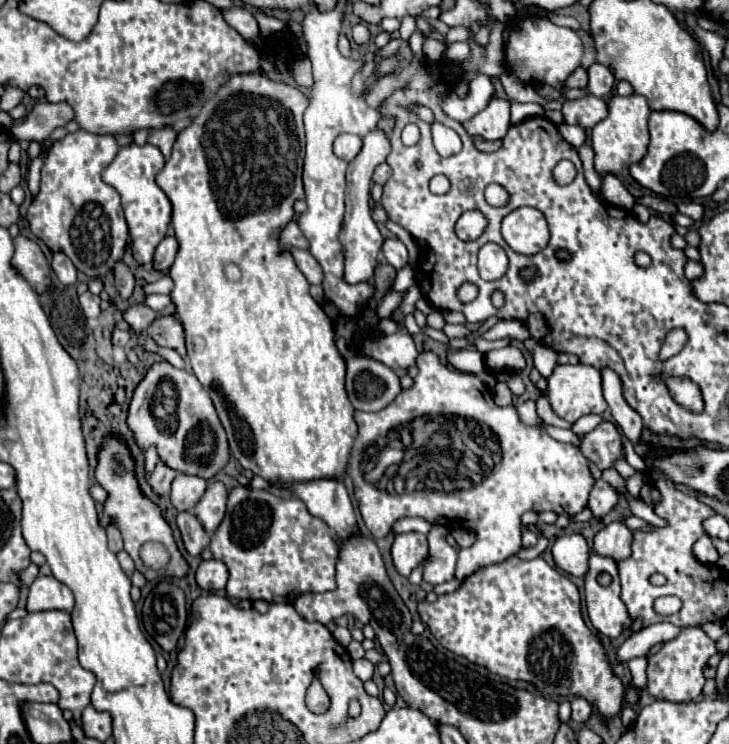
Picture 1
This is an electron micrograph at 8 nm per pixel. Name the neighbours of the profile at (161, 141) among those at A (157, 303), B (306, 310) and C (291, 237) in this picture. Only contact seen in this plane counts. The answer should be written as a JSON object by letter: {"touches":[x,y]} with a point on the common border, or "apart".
{"A":"apart","B":{"touches":[172,146]},"C":"apart"}

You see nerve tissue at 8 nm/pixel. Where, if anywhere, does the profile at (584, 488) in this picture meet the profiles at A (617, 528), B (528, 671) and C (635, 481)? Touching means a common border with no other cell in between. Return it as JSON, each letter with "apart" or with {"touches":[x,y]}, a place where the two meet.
{"A":"apart","B":{"touches":[487,565]},"C":"apart"}

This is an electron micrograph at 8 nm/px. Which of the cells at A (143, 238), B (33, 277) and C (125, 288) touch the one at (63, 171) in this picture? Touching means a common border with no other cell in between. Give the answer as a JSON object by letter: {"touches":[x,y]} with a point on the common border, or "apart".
{"A":{"touches":[118,193]},"B":{"touches":[37,239]},"C":{"touches":[115,263]}}

